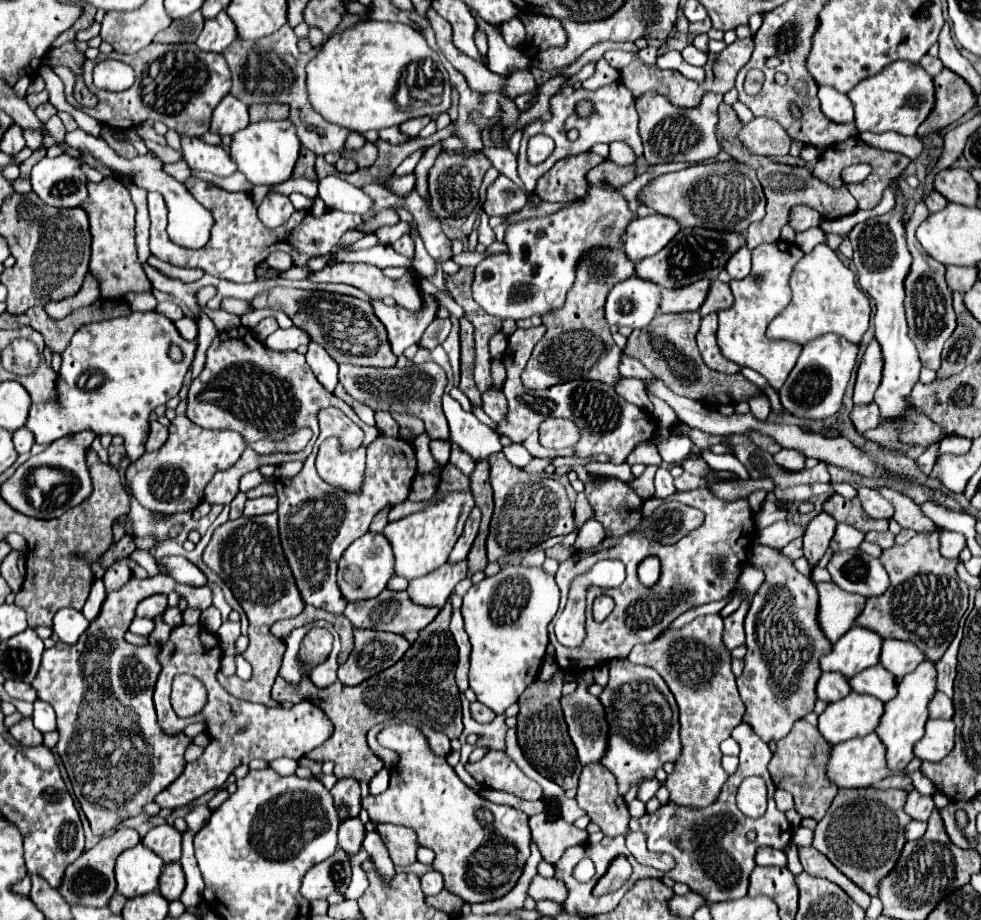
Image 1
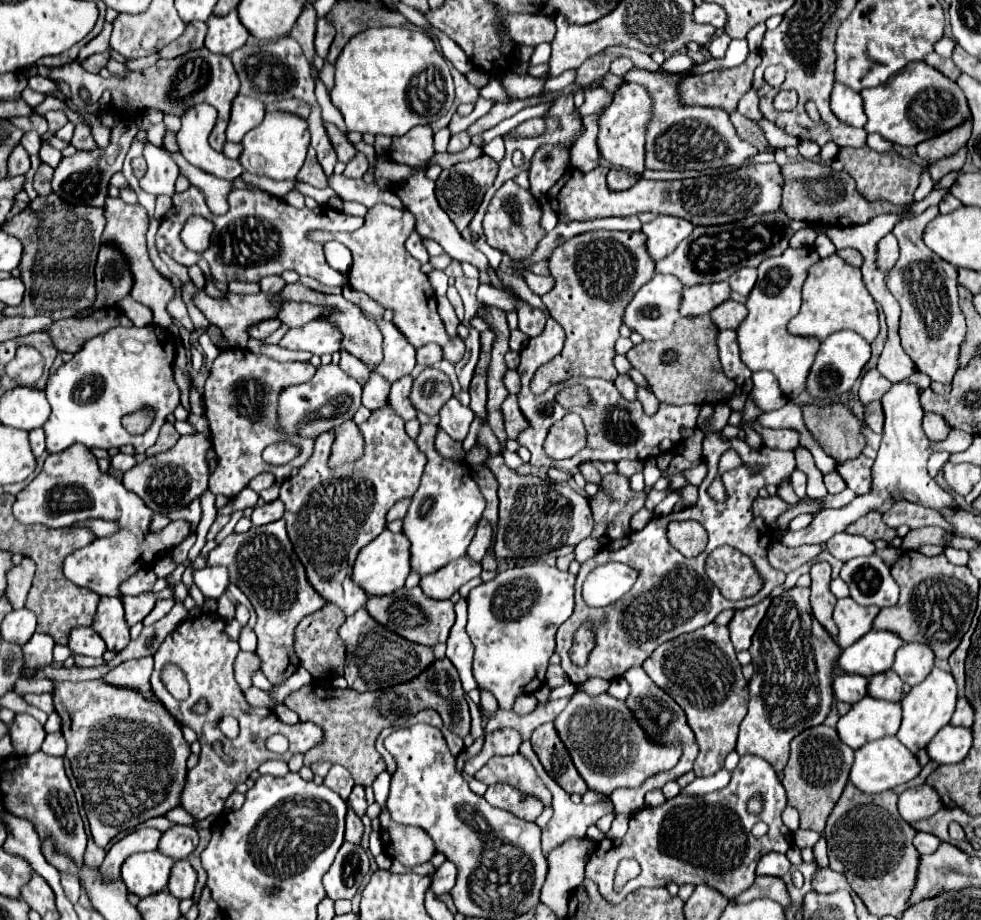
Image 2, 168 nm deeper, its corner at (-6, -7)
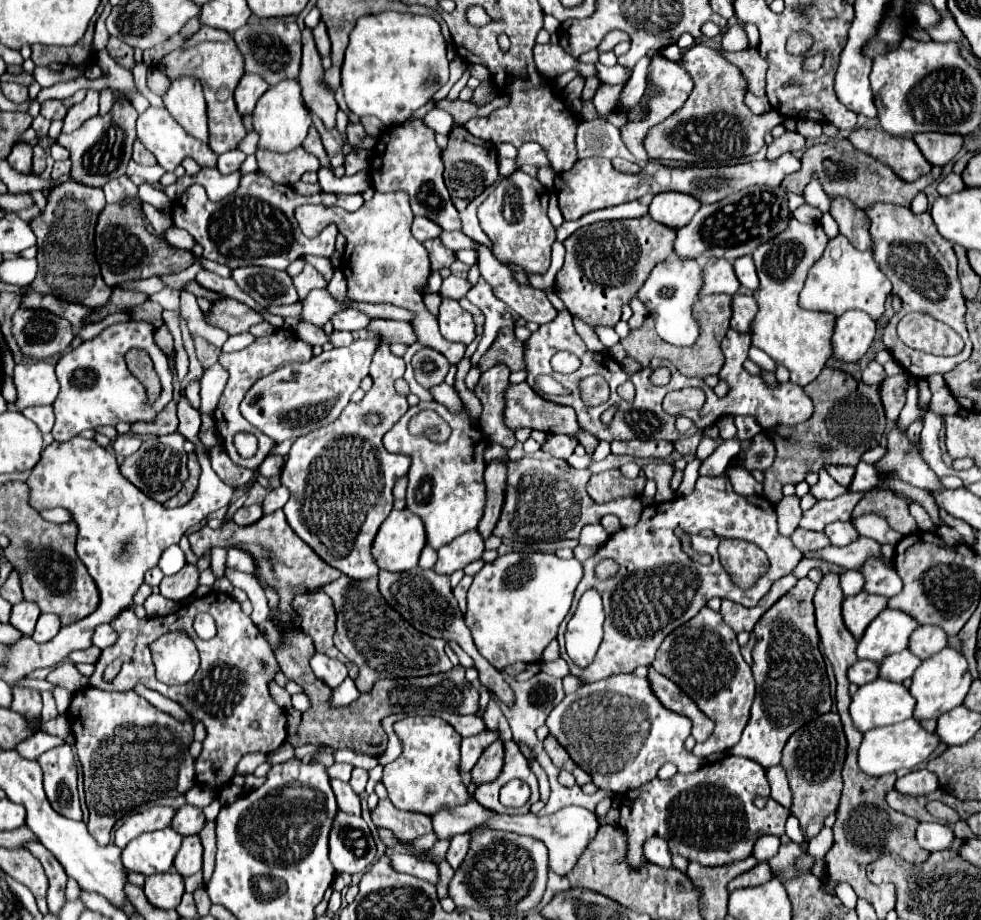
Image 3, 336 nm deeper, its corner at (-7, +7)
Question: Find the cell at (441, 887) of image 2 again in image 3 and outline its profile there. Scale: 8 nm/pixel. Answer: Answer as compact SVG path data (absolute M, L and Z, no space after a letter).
M458 834L458 836L452 838L450 848L448 848L448 852L446 852L446 862L448 862L454 870L458 870L458 866L462 864L462 860L464 860L464 856L466 856L466 852L468 852L468 842L470 842L470 834Z

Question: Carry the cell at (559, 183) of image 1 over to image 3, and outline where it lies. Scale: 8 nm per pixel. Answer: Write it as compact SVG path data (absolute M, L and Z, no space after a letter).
M782 154L776 160L758 160L758 162L744 162L734 166L720 166L720 168L698 168L698 166L686 166L686 168L668 168L660 166L656 162L648 162L638 174L624 174L618 172L610 160L606 158L588 158L578 160L570 170L558 174L556 178L556 194L560 202L560 210L564 214L564 220L578 220L580 216L608 208L618 206L630 200L638 200L642 194L660 194L660 192L682 192L694 196L700 204L714 204L726 198L728 194L734 194L738 190L744 190L754 184L766 184L766 186L780 186L780 182L796 172L800 168L800 160L794 154Z

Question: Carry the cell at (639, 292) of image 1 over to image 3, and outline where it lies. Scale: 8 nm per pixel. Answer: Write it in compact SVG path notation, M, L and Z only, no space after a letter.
M668 258L662 264L656 264L650 272L644 286L638 290L638 298L650 314L656 318L656 332L662 340L676 346L690 346L698 338L698 324L692 316L692 304L702 286L702 266L694 260Z

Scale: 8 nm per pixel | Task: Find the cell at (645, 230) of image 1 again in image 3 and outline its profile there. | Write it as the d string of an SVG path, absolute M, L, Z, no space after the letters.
M662 192L654 196L650 204L650 216L672 230L678 230L680 226L686 226L696 210L700 208L700 202L696 198L690 198L688 194L678 192Z

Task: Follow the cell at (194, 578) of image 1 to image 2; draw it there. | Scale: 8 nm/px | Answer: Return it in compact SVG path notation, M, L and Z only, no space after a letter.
M203 568L195 570L195 584L209 598L219 598L229 586L229 572L225 568Z

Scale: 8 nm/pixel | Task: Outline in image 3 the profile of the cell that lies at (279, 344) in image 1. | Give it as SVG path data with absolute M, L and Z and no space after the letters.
M342 310L338 314L332 316L332 326L334 330L346 330L346 332L354 332L354 330L362 330L366 326L366 322L370 322L370 318L358 310Z

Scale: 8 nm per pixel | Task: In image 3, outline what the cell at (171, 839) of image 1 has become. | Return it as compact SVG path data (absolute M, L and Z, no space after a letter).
M186 804L180 810L176 810L170 828L176 830L178 834L182 834L182 836L198 834L204 828L204 814L202 814L202 810Z

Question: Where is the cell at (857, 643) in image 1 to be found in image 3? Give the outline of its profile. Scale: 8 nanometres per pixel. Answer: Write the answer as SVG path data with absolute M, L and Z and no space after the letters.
M884 608L866 628L858 640L856 654L872 662L882 662L886 656L900 652L908 646L908 638L918 624L906 612Z

